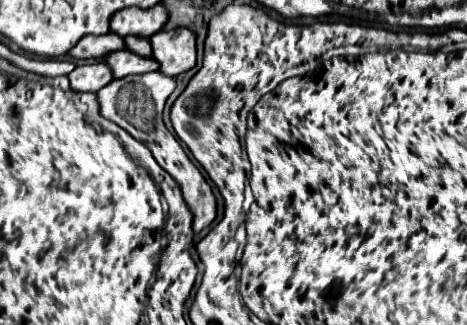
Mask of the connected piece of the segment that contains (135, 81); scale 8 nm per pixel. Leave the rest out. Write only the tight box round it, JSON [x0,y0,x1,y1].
[96,71,216,233]

